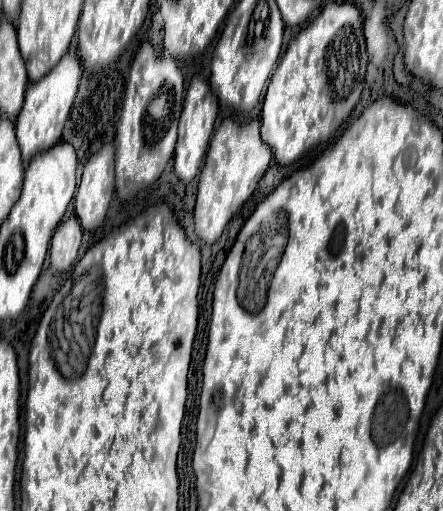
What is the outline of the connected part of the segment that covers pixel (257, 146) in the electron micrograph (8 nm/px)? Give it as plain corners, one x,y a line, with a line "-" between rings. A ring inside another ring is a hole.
224,119
210,139
210,147
204,159
204,167
198,177
194,223
198,237
212,245
232,219
232,215
242,207
244,201
254,193
260,177
272,161
272,151
260,139
260,123
256,119
248,123
238,123
234,119

